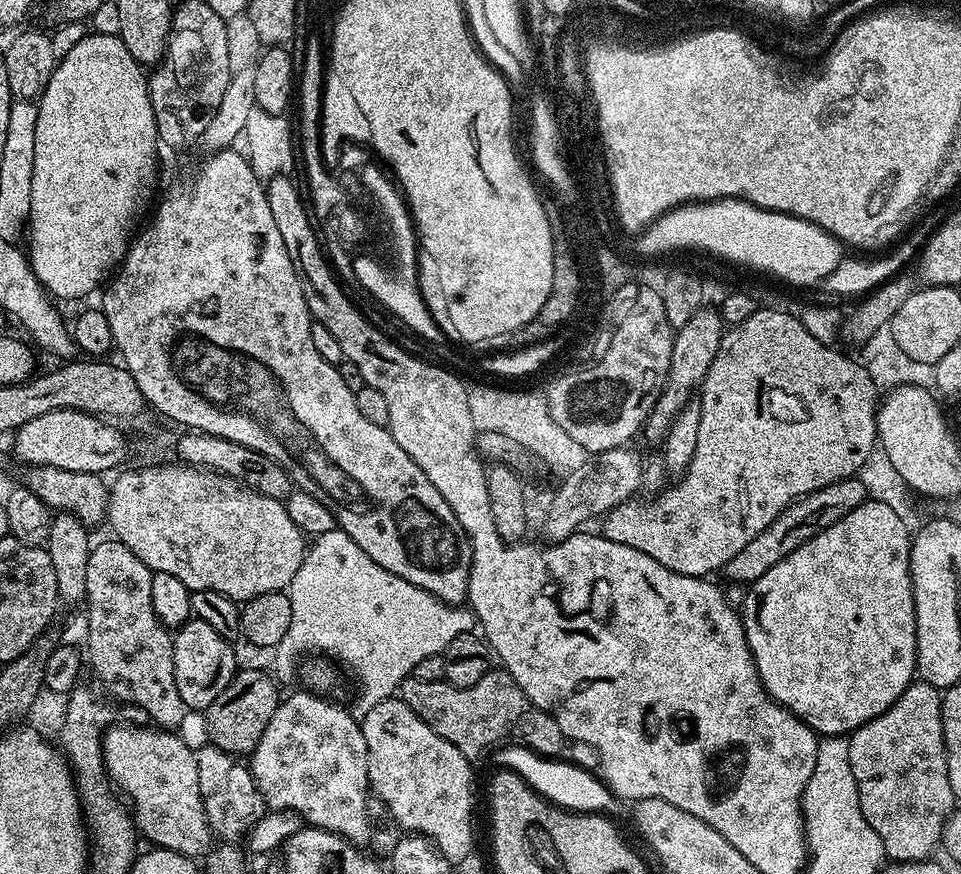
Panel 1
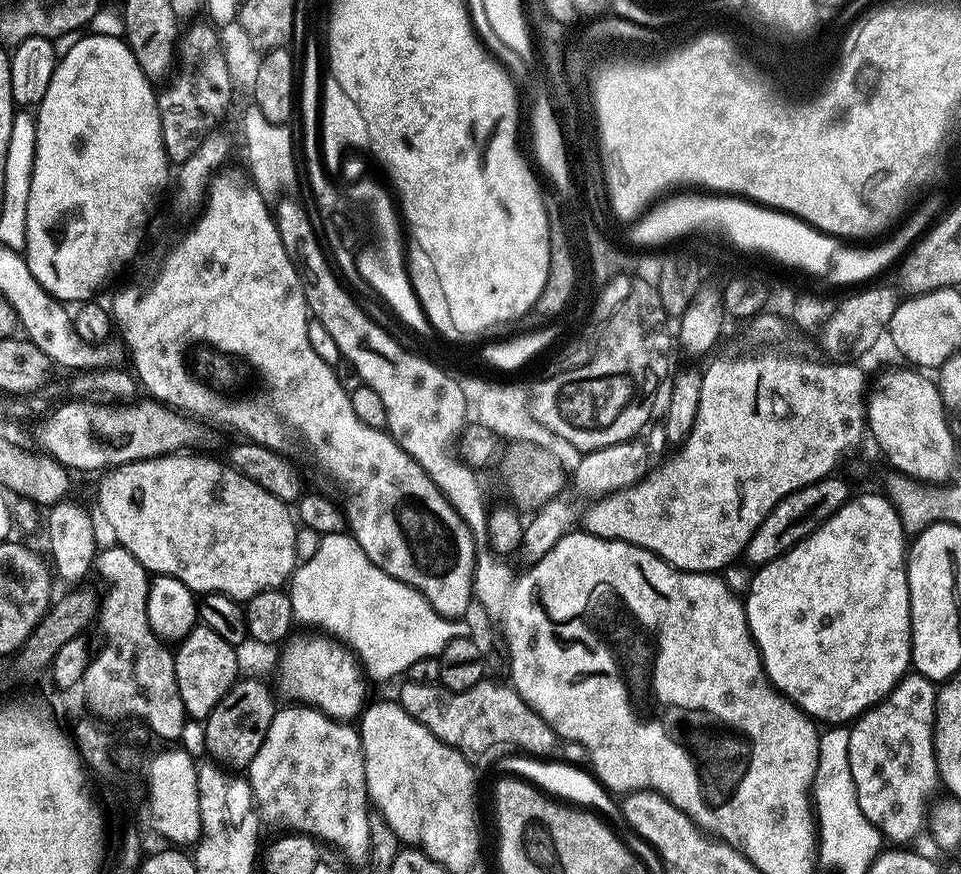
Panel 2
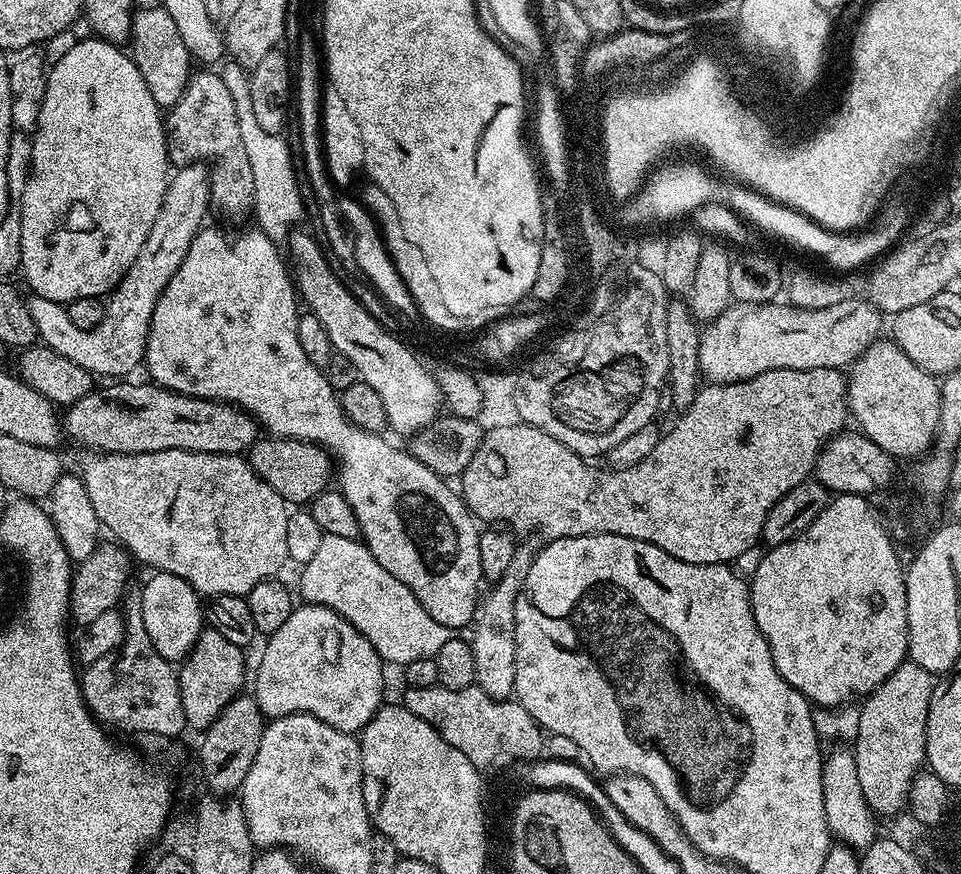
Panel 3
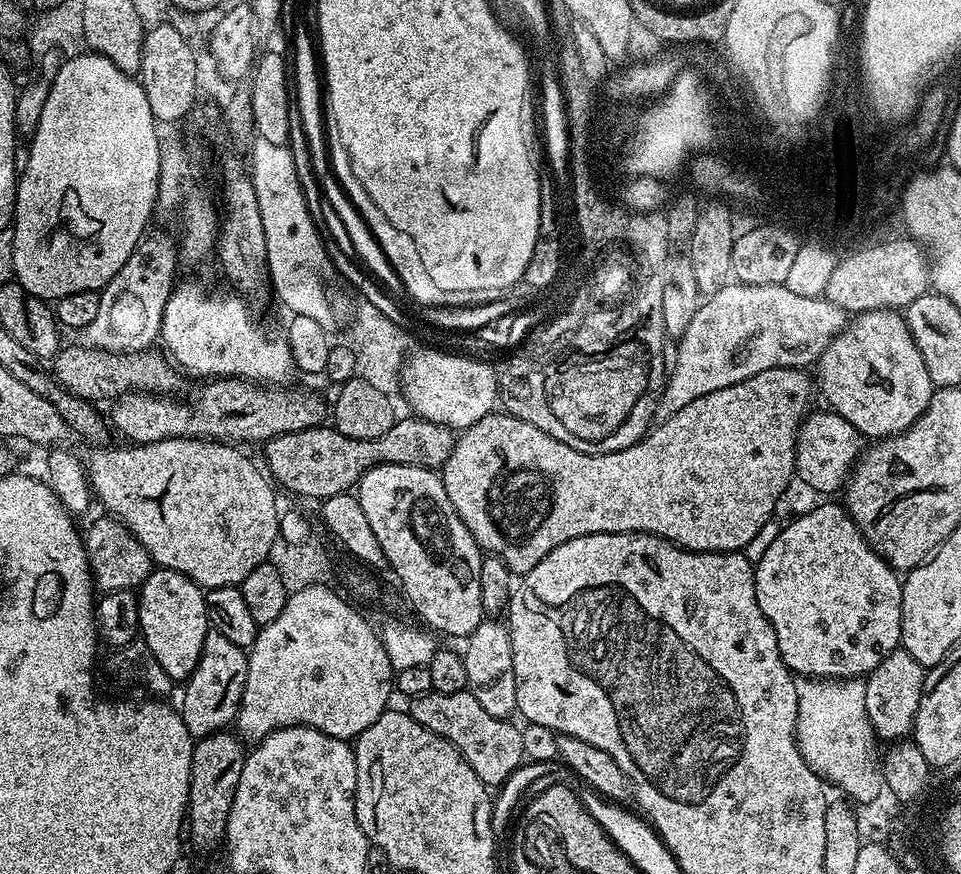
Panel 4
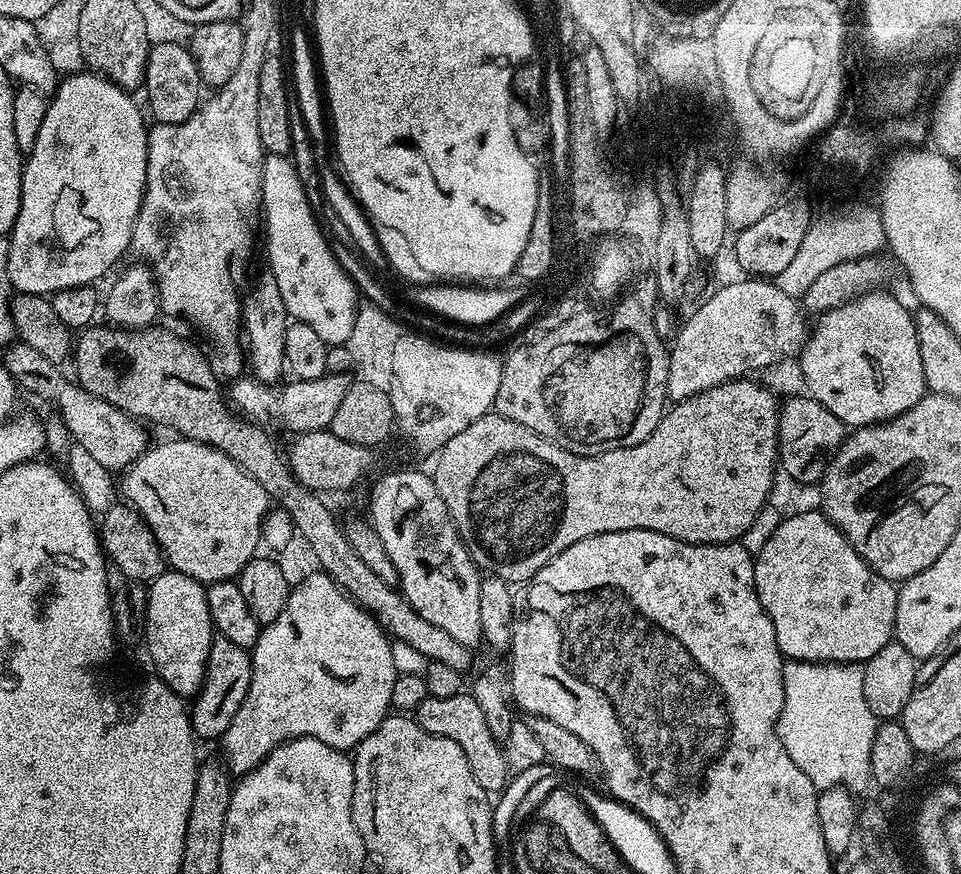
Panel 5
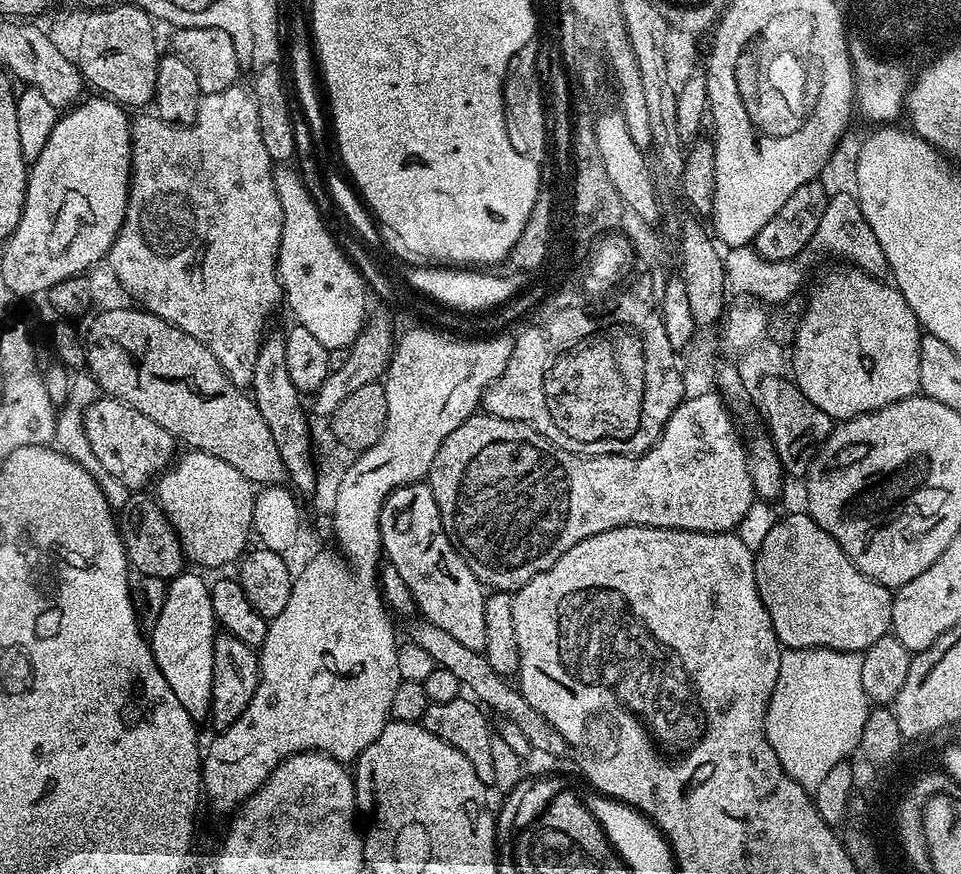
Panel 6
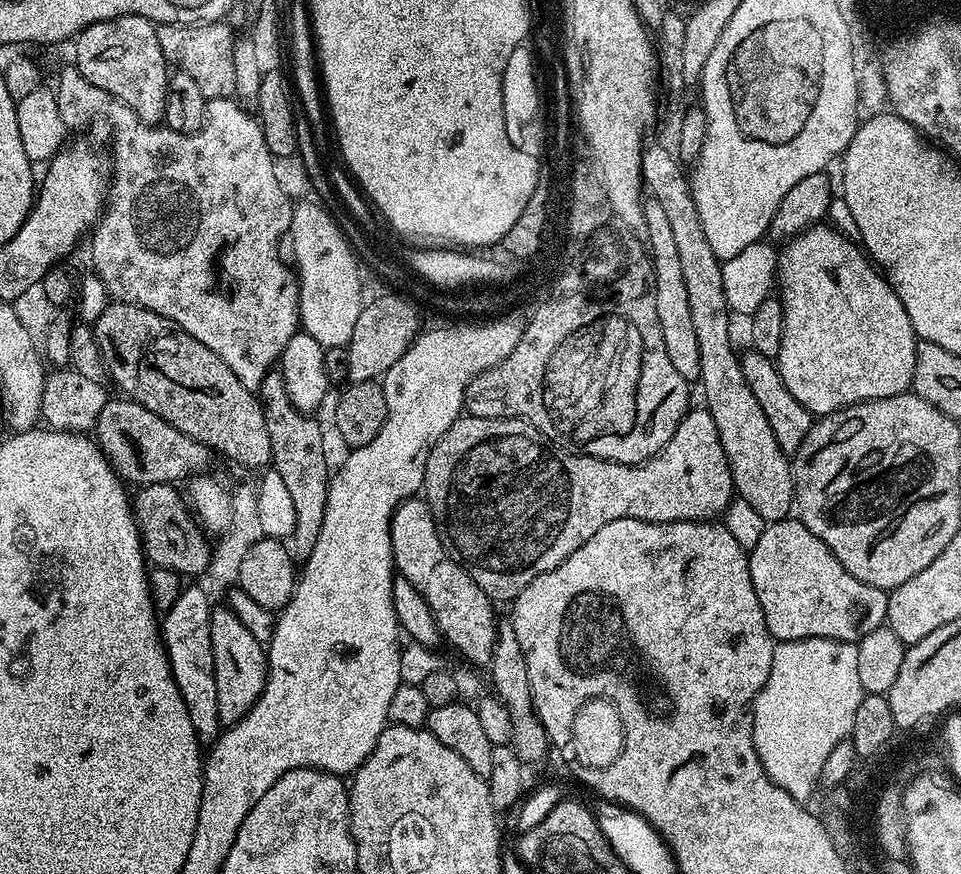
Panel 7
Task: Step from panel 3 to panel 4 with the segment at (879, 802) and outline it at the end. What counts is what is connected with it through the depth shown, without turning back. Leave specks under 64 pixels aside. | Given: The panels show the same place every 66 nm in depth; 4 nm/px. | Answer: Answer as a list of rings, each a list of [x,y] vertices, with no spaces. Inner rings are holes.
[[[902,646],[890,653],[873,672],[868,673],[864,680],[866,713],[869,714],[869,721],[872,723],[875,735],[879,737],[880,740],[884,739],[888,740],[887,742],[900,742],[911,733],[912,723],[914,722],[916,711],[920,705],[920,699],[924,693],[925,675],[926,669]]]

